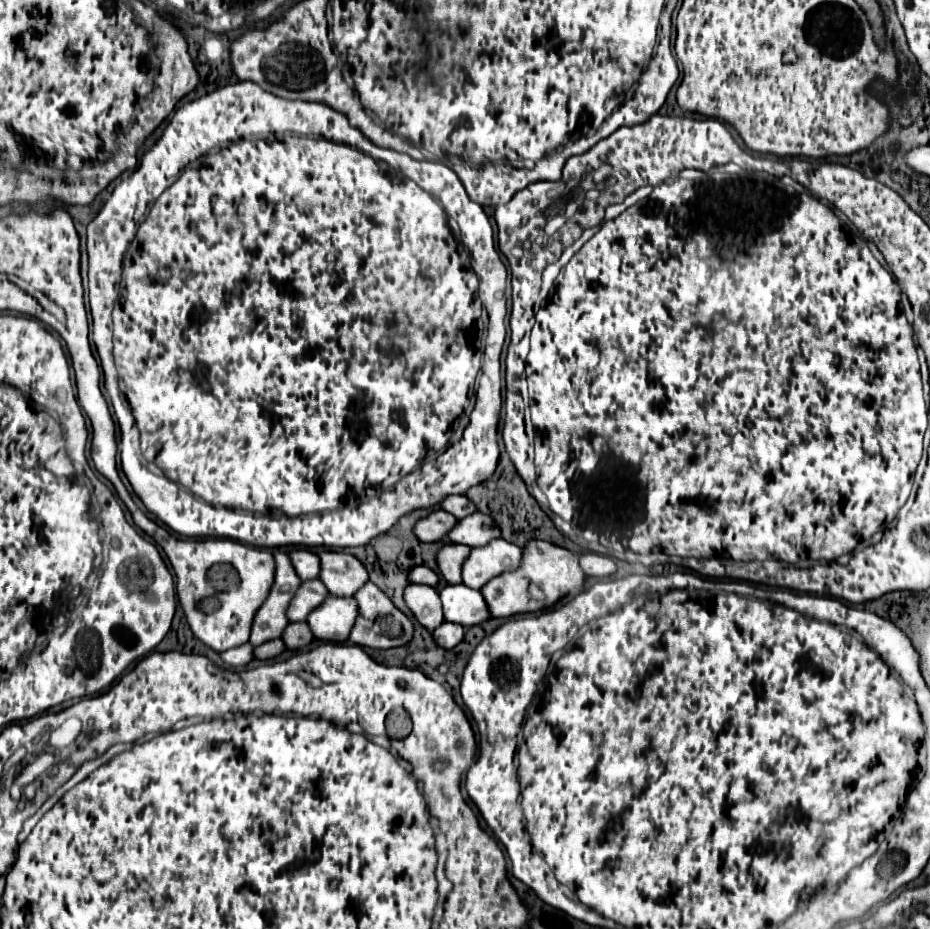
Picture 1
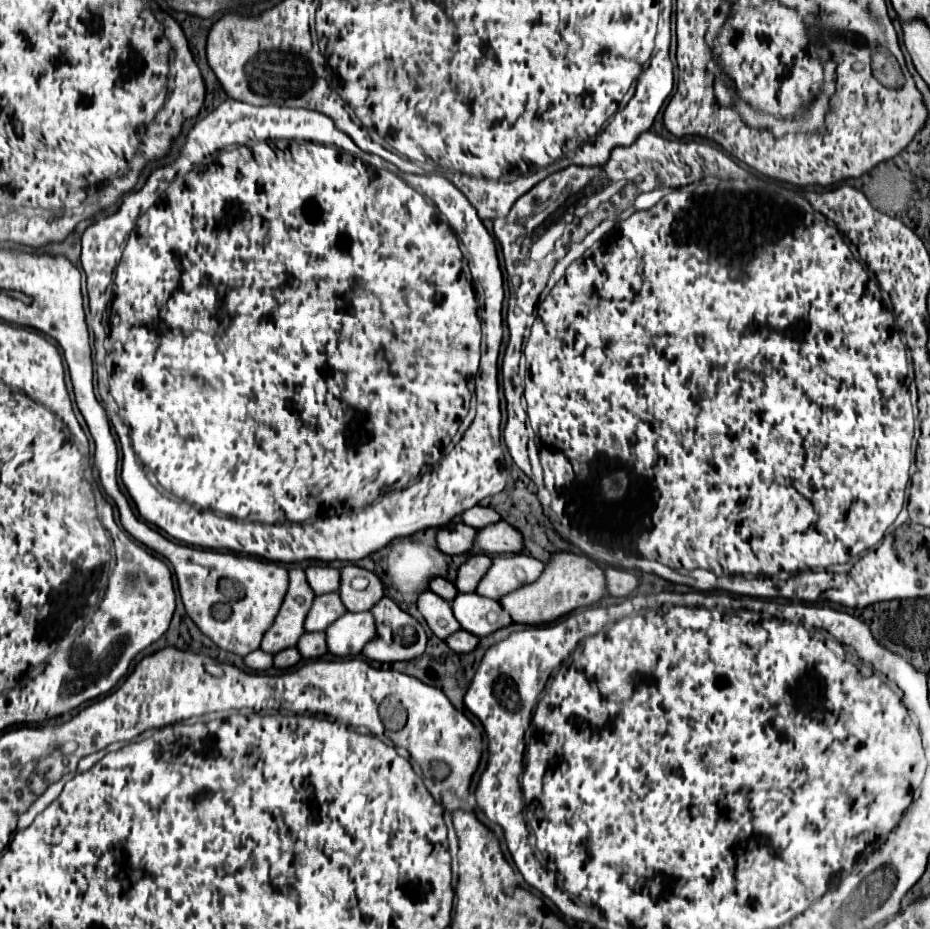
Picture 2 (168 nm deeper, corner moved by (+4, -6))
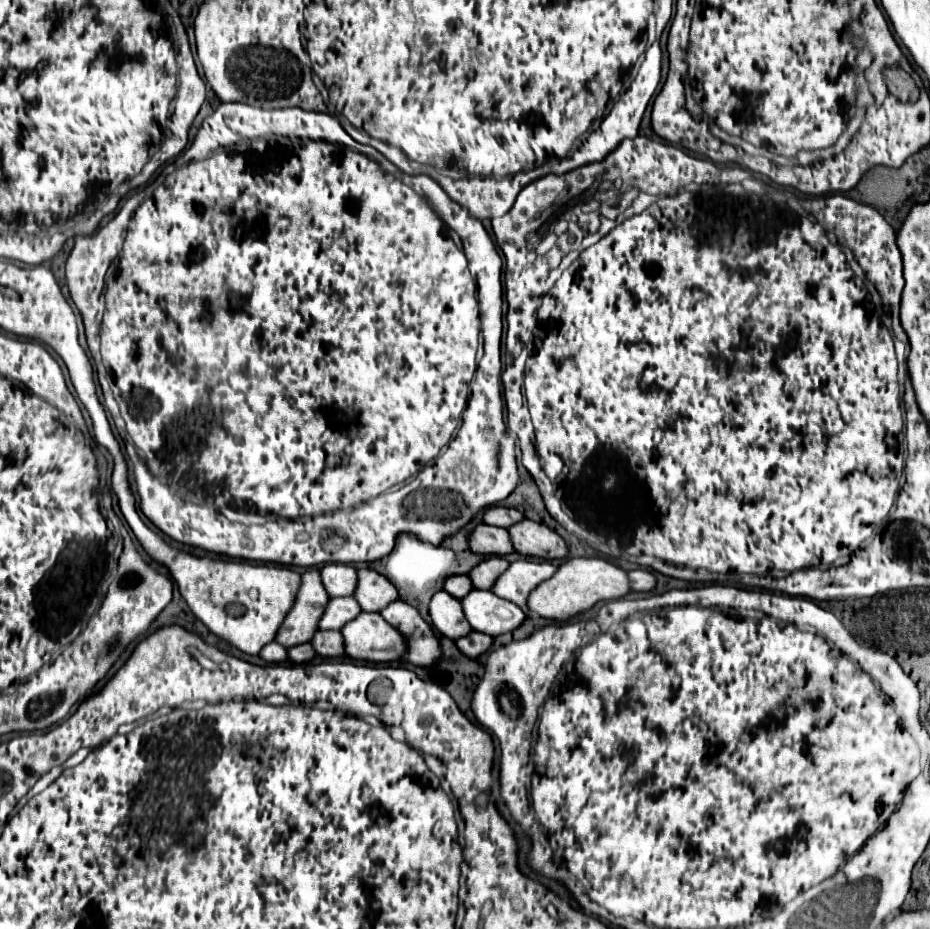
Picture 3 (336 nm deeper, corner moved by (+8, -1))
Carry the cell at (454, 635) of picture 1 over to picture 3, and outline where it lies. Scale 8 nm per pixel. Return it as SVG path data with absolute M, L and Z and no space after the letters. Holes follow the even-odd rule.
M472 631L466 637L456 639L456 645L466 657L474 659L474 657L482 655L492 645L492 637L486 635L486 633L480 633L480 631Z

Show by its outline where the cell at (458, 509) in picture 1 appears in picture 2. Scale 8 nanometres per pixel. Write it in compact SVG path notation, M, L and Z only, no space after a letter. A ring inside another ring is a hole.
M474 506L470 510L466 510L462 514L462 520L464 524L472 526L472 528L486 528L486 524L494 524L494 522L500 522L500 514L492 508L484 508L484 506Z

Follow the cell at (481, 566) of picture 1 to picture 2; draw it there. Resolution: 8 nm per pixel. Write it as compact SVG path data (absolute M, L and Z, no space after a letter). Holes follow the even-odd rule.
M526 554L500 556L500 558L494 558L492 568L480 580L476 592L486 598L500 600L500 596L506 596L508 592L514 592L524 584L536 582L540 572L544 572L544 562L532 556L526 556Z

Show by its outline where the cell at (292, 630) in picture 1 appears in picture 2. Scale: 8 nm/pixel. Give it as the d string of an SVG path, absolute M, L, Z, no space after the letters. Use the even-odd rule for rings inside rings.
M306 632L298 642L298 650L302 652L304 658L320 658L328 654L324 632Z

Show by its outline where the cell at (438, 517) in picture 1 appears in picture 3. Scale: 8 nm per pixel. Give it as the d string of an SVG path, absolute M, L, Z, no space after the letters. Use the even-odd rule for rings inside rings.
M476 525L468 537L468 547L482 555L506 555L512 553L512 543L508 543L508 531L492 525Z

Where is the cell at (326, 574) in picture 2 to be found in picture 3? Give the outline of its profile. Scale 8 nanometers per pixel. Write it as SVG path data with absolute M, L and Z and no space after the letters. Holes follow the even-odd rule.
M328 563L320 569L322 585L330 597L352 595L356 587L356 569L344 563Z

